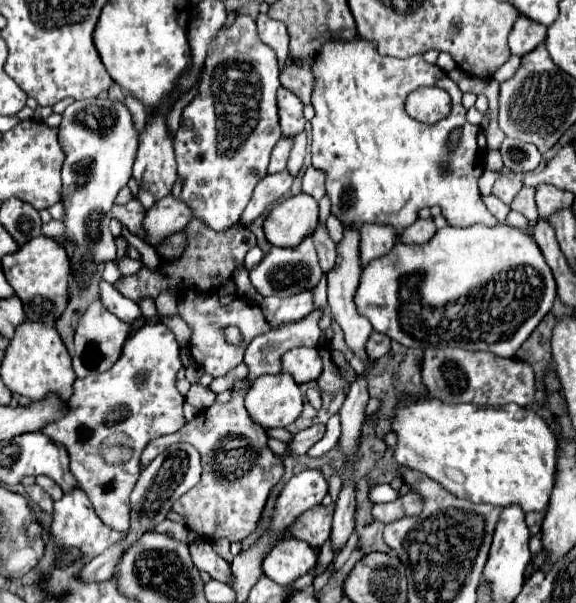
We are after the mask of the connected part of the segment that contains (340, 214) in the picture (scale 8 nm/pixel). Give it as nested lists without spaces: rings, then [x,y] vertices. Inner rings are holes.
[[[354,37],[352,41],[340,41],[340,39],[328,39],[320,51],[314,55],[314,61],[312,61],[312,73],[314,73],[314,89],[312,89],[312,105],[314,105],[314,119],[312,119],[312,165],[316,169],[322,169],[326,171],[328,179],[326,179],[326,193],[332,201],[332,215],[336,215],[342,225],[364,225],[364,223],[382,223],[382,225],[394,225],[398,229],[398,235],[402,233],[404,227],[412,225],[416,219],[418,219],[418,211],[422,207],[432,207],[432,205],[438,205],[442,209],[442,215],[446,217],[448,225],[452,227],[470,227],[474,223],[484,223],[488,227],[494,227],[498,225],[498,219],[484,207],[482,203],[482,195],[478,191],[478,179],[484,171],[484,157],[486,157],[486,137],[484,137],[484,131],[482,127],[476,127],[476,125],[470,125],[466,121],[466,109],[462,107],[462,97],[460,97],[460,89],[458,85],[436,65],[430,65],[424,61],[422,55],[414,55],[414,57],[408,57],[408,59],[396,59],[396,57],[380,57],[376,53],[376,43],[372,41],[364,41],[358,37]],[[428,85],[438,85],[440,89],[448,91],[448,95],[452,97],[452,111],[448,113],[448,117],[444,117],[442,121],[434,123],[434,125],[426,125],[426,123],[420,123],[412,117],[408,117],[408,113],[404,111],[404,103],[406,103],[406,97],[408,93],[412,93],[414,89],[418,87],[428,87]],[[454,129],[460,129],[460,143],[456,145],[454,151],[450,151],[450,133]],[[442,165],[448,165],[448,175],[440,175],[440,167]]]

